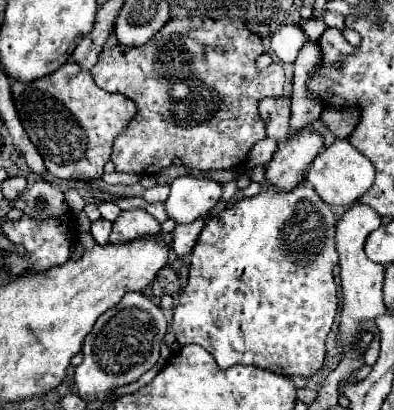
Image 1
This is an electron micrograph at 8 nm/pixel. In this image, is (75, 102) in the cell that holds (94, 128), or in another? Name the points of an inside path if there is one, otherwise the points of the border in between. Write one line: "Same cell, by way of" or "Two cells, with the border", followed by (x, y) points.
Same cell, by way of (81, 116)

